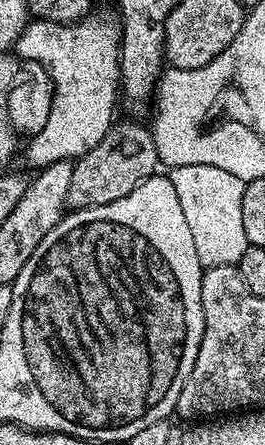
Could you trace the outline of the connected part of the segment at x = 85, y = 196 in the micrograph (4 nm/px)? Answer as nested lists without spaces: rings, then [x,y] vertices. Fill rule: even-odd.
[[[117,120],[102,139],[102,143],[98,143],[98,147],[90,147],[86,155],[75,158],[70,175],[68,209],[75,211],[114,203],[114,199],[130,195],[134,187],[153,176],[159,165],[160,160],[154,147],[151,128],[145,124],[139,125],[136,121]]]

